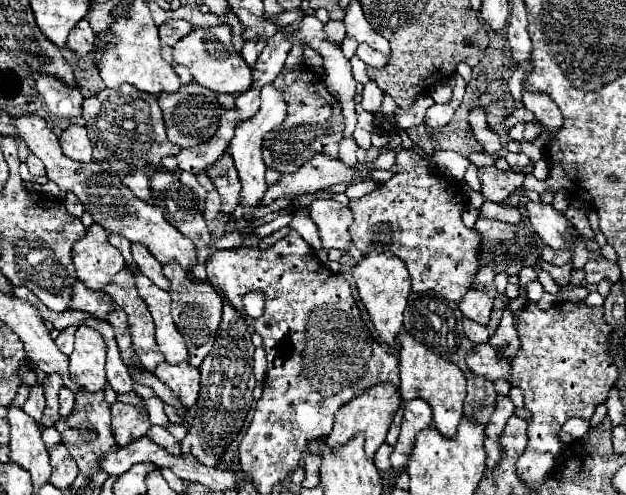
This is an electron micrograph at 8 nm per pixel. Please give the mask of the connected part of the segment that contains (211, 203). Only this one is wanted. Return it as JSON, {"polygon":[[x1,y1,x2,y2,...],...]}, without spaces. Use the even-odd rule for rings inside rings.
{"polygon":[[211,191,207,193,205,198,205,209,203,211,203,218,207,221,213,221,221,212,221,199,218,193]]}

